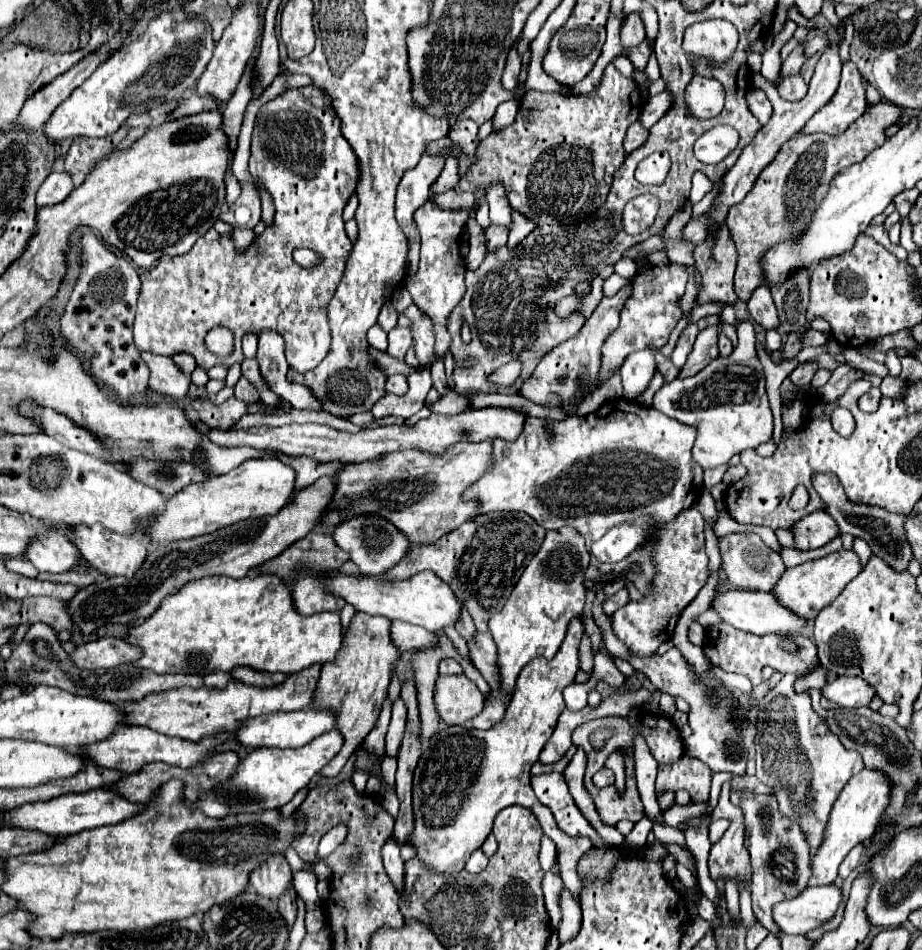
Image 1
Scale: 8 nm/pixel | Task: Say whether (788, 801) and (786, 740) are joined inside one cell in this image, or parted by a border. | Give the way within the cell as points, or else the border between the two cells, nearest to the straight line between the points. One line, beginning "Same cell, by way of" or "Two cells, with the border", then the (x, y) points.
Same cell, by way of (785, 800)

